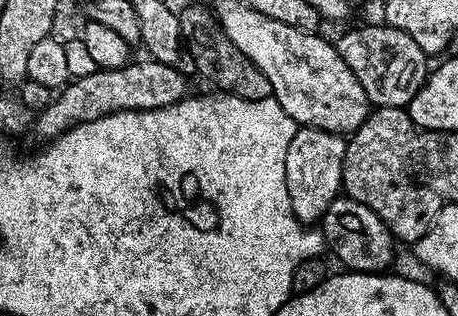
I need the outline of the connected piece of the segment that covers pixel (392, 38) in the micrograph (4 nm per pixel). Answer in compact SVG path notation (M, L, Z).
M378 24L378 26L361 26L358 30L349 30L335 45L339 56L355 72L359 84L363 84L363 92L367 92L370 103L378 106L408 107L409 101L419 92L431 69L430 59L407 36L407 32L399 32L399 28Z

